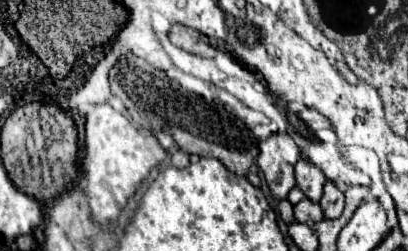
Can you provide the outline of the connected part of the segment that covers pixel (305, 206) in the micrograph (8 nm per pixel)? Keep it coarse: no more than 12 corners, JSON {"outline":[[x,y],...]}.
{"outline":[[303,199],[295,205],[295,221],[317,223],[323,219],[319,203]]}

